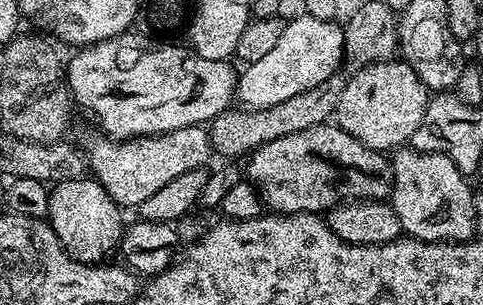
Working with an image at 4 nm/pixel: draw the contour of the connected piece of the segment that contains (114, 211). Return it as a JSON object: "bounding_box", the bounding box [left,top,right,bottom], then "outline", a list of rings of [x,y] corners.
{"bounding_box":[47,177,126,265],"outline":[[[85,177],[71,179],[55,184],[48,197],[47,222],[52,224],[58,241],[83,263],[100,265],[111,251],[115,252],[120,245],[120,237],[124,233],[126,219],[123,219],[120,204],[114,202],[110,193],[97,179]]]}

